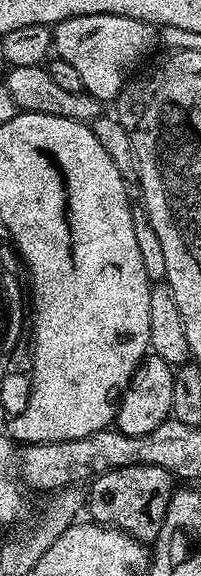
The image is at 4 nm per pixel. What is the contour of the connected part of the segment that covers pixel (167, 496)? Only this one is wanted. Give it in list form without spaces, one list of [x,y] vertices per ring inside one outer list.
[[[137,464],[117,468],[103,476],[95,476],[89,488],[88,512],[90,508],[89,519],[93,523],[104,528],[115,528],[134,540],[152,542],[160,534],[168,502],[176,491],[176,480],[168,470],[160,466]]]

